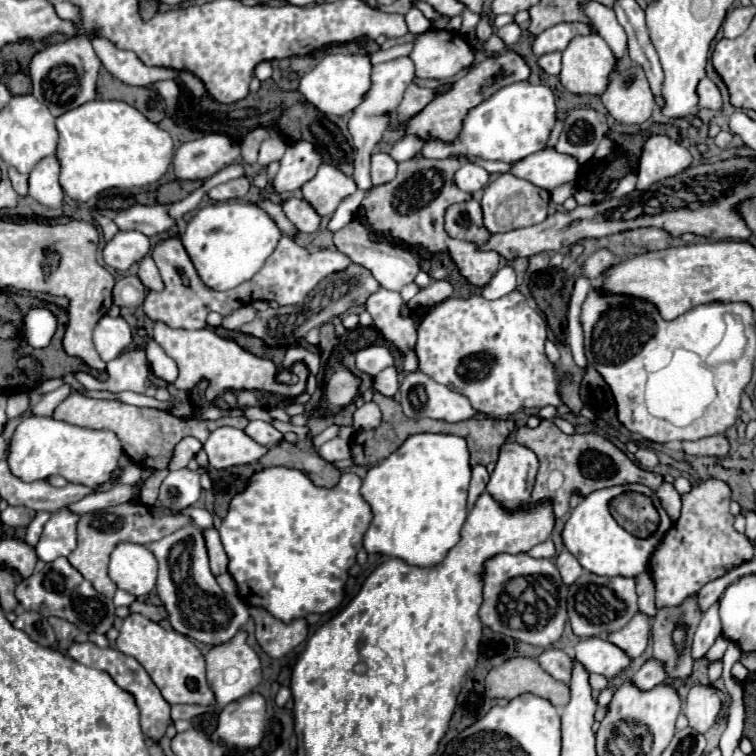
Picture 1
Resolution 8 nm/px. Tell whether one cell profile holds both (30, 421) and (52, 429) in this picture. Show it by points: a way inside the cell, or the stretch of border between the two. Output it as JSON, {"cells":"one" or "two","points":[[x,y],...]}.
{"cells":"one","points":[[41,433]]}

